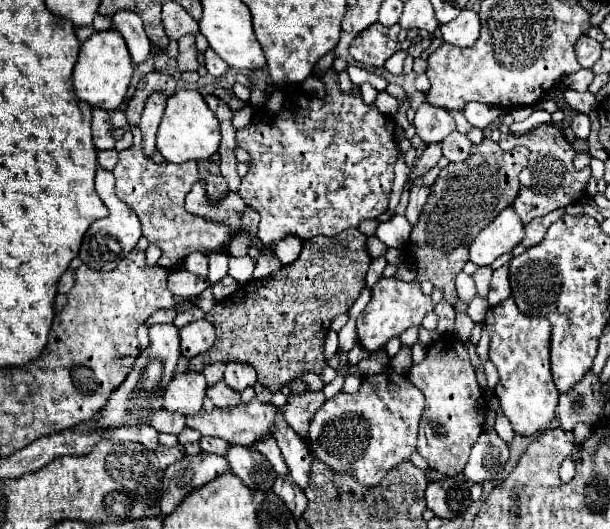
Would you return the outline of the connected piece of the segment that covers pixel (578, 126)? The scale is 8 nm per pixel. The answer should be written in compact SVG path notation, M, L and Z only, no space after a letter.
M577 114L571 122L571 130L577 138L587 140L587 136L589 136L589 118L585 114Z

